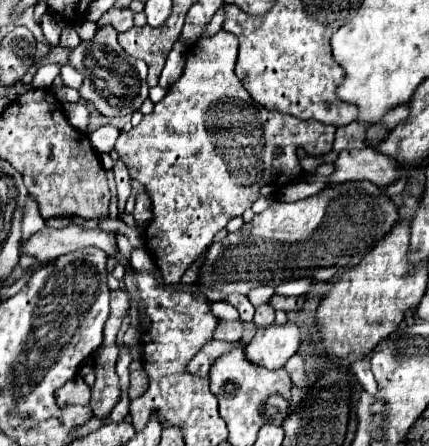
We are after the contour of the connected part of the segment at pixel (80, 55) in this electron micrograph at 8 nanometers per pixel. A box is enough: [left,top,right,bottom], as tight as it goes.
[68,25,148,117]

